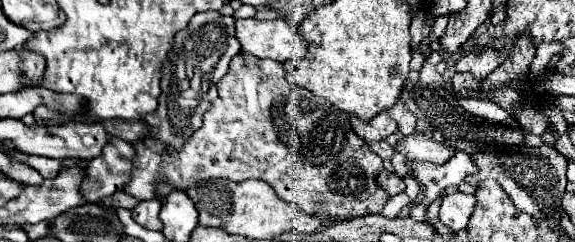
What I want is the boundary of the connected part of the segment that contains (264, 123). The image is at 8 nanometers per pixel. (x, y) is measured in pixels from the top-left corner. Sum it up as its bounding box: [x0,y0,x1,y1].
[123,53,389,221]

